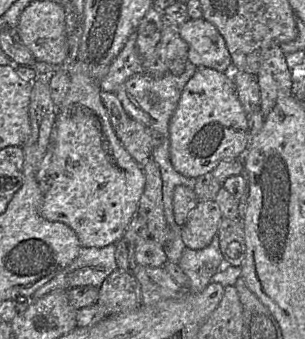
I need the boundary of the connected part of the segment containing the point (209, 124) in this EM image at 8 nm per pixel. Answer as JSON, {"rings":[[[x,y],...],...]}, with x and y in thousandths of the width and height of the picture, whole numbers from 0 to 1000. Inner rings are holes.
{"rings":[[[656,198],[610,245],[554,363],[554,445],[584,510],[646,528],[731,472],[793,466],[816,428],[810,336],[754,218]]]}

